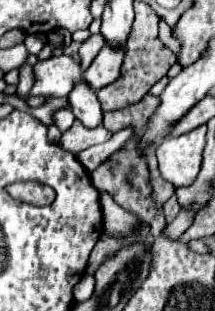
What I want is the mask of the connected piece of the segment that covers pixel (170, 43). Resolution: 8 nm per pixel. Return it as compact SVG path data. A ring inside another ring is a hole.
M160 18L159 22L159 39L166 45L175 55L176 62L180 63L178 53L180 51L180 43L172 36L171 30L167 23Z

